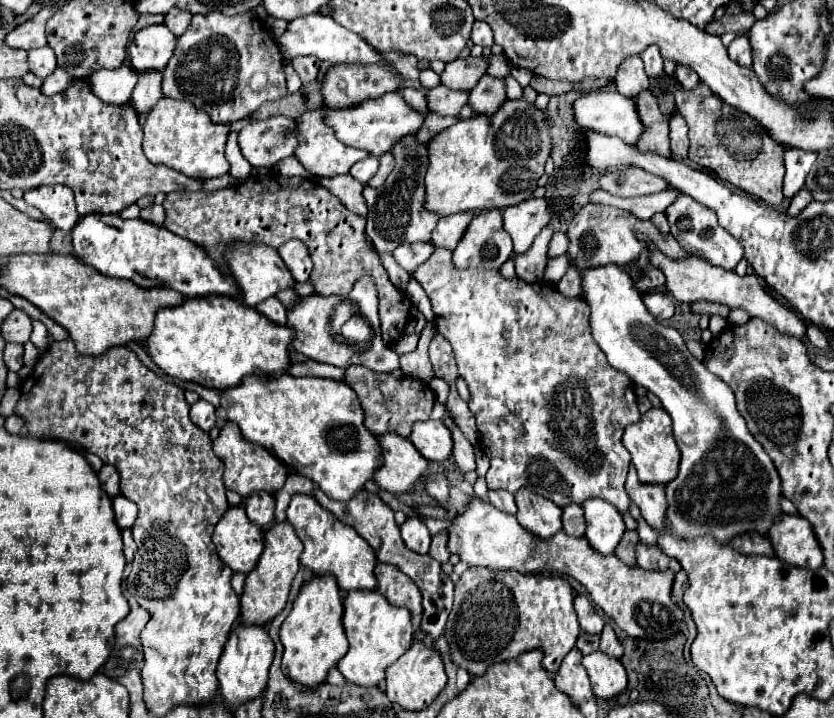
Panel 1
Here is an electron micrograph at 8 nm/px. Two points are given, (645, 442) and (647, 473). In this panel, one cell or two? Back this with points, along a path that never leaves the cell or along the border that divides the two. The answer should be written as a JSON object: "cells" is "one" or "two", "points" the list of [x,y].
{"cells":"one","points":[[643,469]]}

